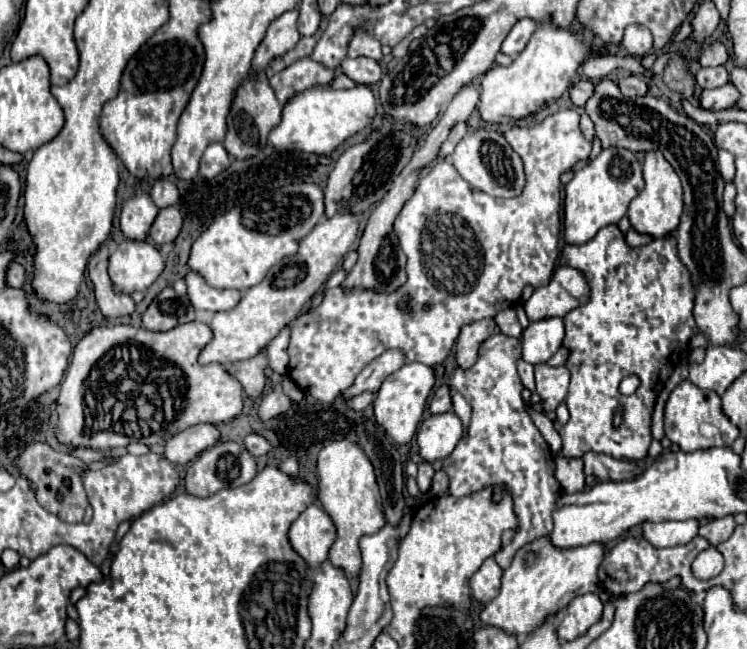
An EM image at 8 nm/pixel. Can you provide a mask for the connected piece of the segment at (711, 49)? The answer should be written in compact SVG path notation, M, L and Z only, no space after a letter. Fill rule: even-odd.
M714 42L710 46L704 48L704 52L700 54L700 64L702 66L720 66L728 62L728 50L722 42Z

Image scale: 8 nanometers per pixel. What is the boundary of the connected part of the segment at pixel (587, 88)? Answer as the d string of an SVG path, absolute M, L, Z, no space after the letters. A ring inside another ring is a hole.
M582 78L580 82L576 82L570 88L570 96L572 96L572 102L576 106L584 106L592 94L594 94L594 84L590 80L586 80L586 78Z

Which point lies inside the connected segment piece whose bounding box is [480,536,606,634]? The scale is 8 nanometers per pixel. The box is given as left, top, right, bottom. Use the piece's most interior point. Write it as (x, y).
(542, 579)

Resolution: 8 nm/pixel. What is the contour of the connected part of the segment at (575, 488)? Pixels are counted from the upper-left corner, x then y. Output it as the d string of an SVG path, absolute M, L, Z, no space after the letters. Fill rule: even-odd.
M556 458L556 478L562 484L564 492L580 492L584 490L584 462L582 458Z

